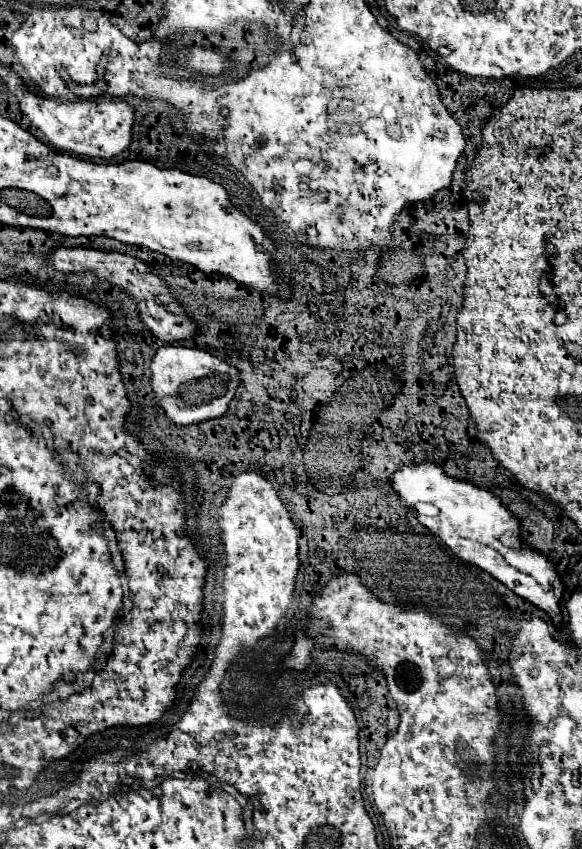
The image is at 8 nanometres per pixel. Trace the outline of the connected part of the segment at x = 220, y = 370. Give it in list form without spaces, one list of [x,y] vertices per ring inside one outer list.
[[[162,345],[152,361],[152,389],[176,425],[192,425],[206,419],[222,417],[240,385],[240,371],[226,361],[202,351],[180,345]]]

